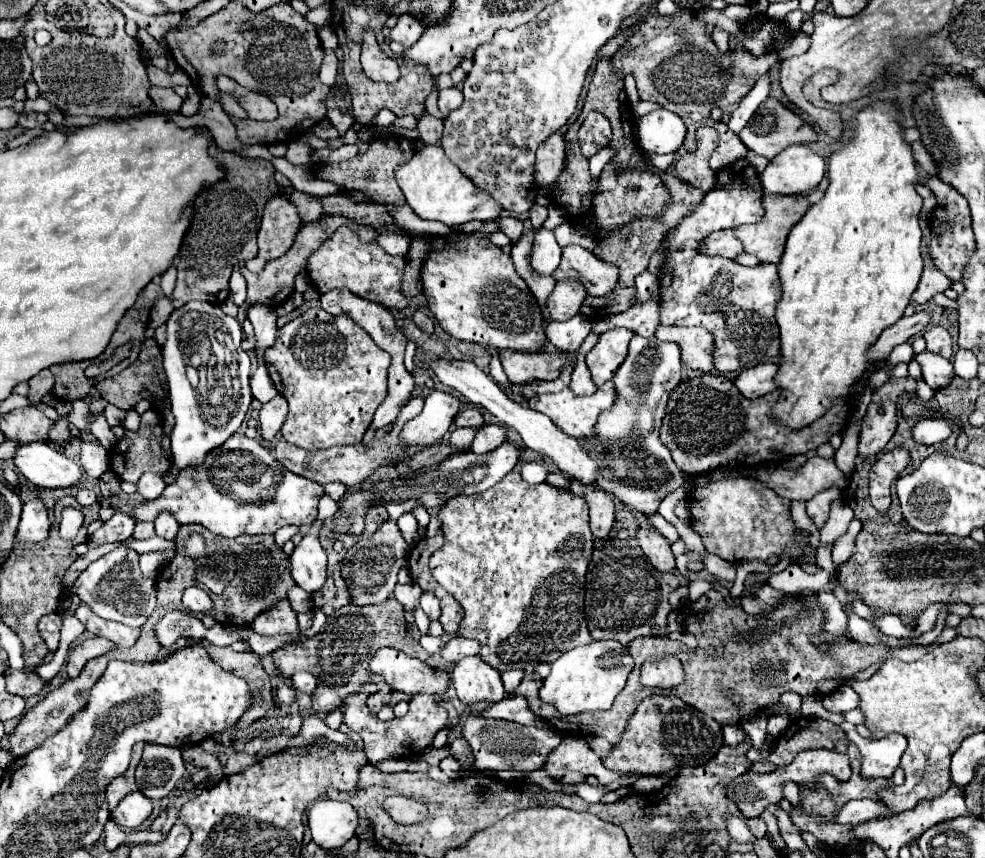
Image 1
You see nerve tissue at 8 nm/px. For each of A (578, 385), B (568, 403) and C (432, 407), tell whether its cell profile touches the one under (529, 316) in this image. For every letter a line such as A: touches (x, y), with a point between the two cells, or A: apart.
A: apart
B: apart
C: apart

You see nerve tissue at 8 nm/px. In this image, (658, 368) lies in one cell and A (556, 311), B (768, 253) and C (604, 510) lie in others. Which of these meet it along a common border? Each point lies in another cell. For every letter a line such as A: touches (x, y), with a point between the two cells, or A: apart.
A: apart
B: apart
C: touches (603, 490)

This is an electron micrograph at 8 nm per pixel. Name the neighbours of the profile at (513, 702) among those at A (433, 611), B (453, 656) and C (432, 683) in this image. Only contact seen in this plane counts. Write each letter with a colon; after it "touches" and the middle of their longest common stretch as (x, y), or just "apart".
A: apart
B: apart
C: apart

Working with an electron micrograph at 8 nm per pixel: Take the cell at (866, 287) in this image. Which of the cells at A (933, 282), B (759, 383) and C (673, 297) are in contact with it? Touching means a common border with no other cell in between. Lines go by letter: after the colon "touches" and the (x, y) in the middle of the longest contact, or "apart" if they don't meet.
A: touches (919, 281)
B: touches (774, 376)
C: touches (775, 315)

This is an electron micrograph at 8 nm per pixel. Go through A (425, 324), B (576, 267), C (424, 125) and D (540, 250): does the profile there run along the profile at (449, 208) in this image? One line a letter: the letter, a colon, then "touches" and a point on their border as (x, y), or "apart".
A: apart
B: apart
C: touches (431, 144)
D: apart

